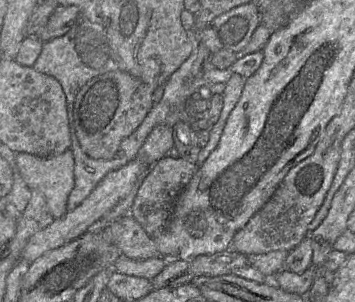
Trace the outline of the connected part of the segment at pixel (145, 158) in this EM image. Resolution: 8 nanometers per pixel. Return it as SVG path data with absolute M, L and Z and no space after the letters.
M161 124L151 131L136 158L145 166L151 167L173 149L173 127Z

